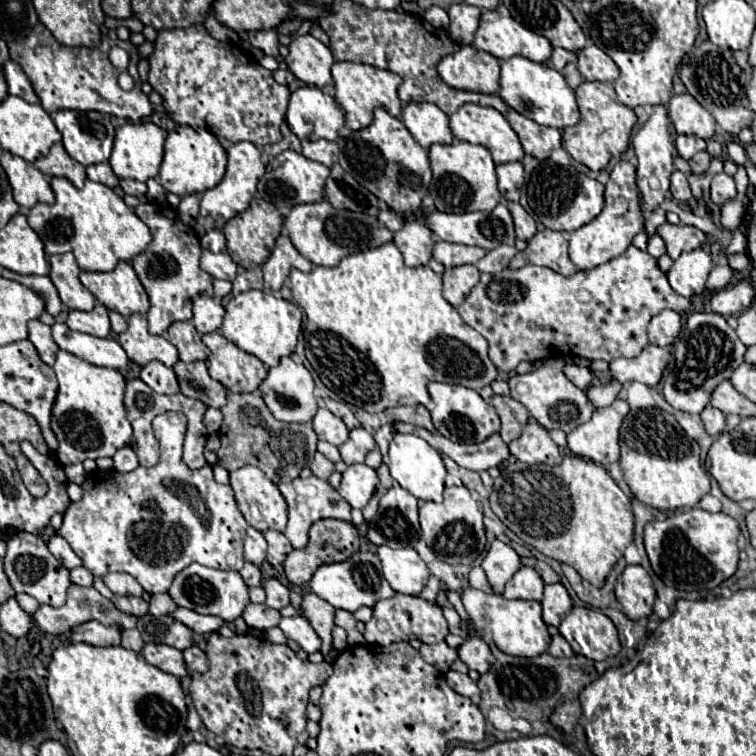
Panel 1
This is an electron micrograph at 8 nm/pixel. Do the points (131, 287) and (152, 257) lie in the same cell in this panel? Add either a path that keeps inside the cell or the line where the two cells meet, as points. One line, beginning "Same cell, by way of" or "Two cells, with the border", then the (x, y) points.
Two cells, with the border (130, 263), (149, 297), (150, 308), (146, 315)

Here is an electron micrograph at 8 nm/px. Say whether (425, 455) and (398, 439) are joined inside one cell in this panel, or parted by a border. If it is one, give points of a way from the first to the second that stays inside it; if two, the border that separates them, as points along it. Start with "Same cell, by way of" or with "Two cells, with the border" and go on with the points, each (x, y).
Same cell, by way of (411, 448)

